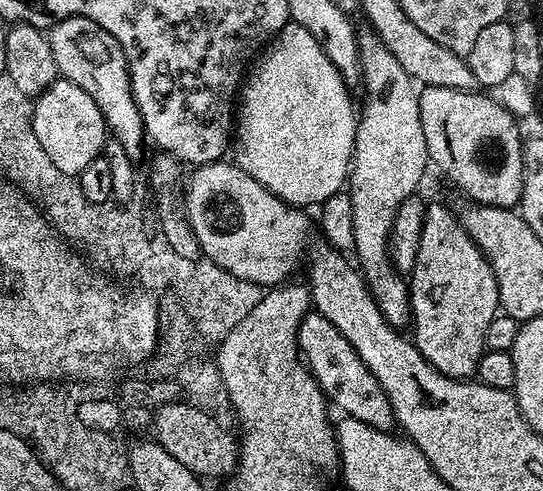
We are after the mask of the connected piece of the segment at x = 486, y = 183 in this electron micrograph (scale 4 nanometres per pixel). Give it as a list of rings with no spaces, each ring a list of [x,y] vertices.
[[[427,86],[421,90],[419,100],[419,116],[423,120],[423,140],[427,140],[427,152],[434,167],[438,166],[455,185],[459,186],[474,203],[482,206],[503,206],[513,208],[520,203],[523,184],[525,183],[525,148],[518,119],[511,112],[507,112],[497,103],[496,97],[489,98],[485,92],[477,90],[456,90],[455,88],[439,88],[438,86]]]

